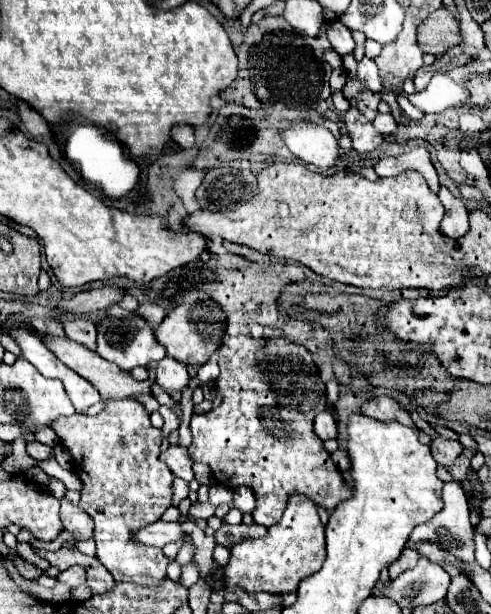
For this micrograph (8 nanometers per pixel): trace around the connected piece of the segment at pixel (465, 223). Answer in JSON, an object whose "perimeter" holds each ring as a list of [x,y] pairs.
{"perimeter":[[[440,187],[438,197],[446,209],[446,219],[442,219],[444,235],[452,239],[466,235],[470,229],[470,213],[464,207],[464,203],[458,197],[454,197],[446,187]]]}

